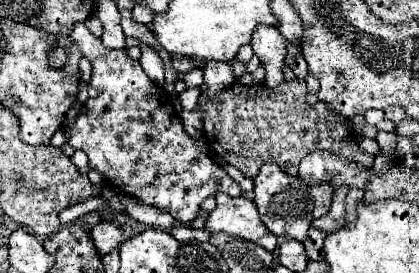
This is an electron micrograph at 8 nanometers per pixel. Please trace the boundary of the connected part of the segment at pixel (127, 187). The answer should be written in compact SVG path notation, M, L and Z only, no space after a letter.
M78 23L74 27L72 39L76 41L76 45L84 53L84 57L92 63L94 73L92 73L90 85L94 85L100 93L96 99L88 99L82 105L80 115L78 115L76 123L72 125L68 143L74 149L84 151L90 159L90 167L100 171L102 177L118 193L130 195L130 197L138 199L140 203L154 205L154 207L170 213L180 223L190 223L196 217L202 201L212 193L222 191L222 193L228 193L230 197L242 195L240 185L220 165L216 165L206 153L202 153L196 147L196 143L190 139L190 135L184 131L180 117L174 111L174 103L172 103L170 95L160 85L150 81L150 77L142 71L140 61L130 59L124 49L104 47L102 41L96 35L92 35L84 23Z

